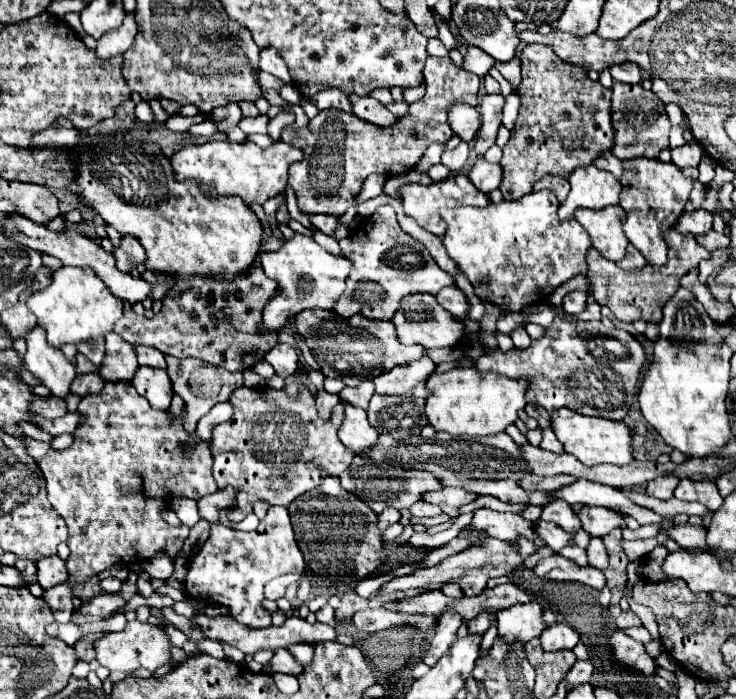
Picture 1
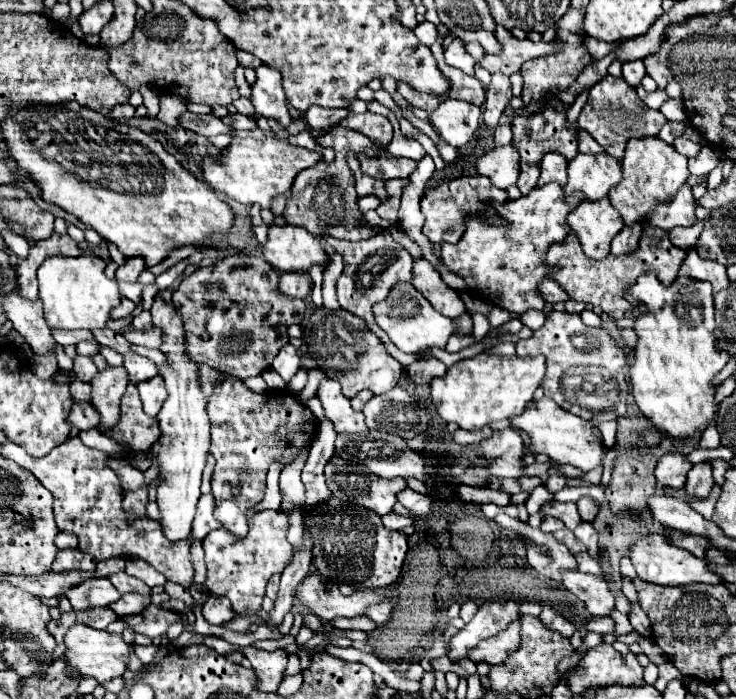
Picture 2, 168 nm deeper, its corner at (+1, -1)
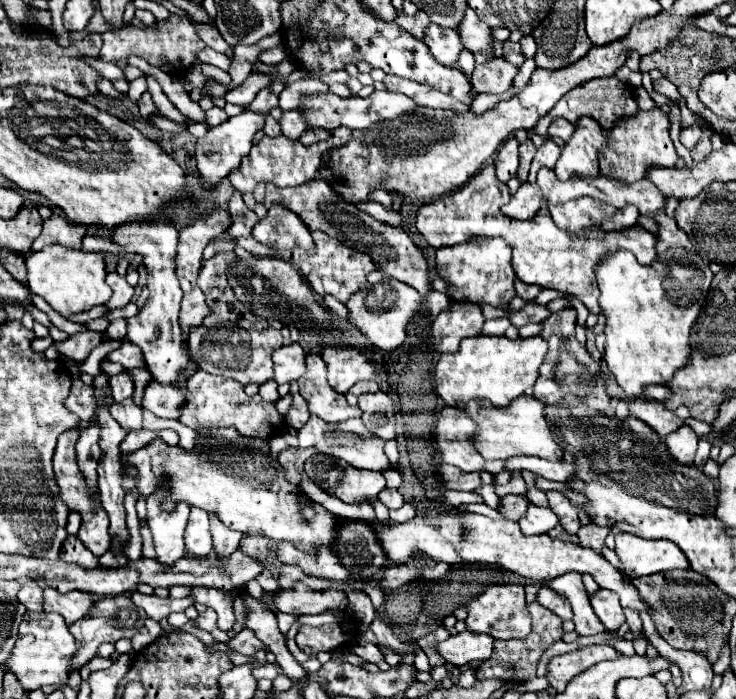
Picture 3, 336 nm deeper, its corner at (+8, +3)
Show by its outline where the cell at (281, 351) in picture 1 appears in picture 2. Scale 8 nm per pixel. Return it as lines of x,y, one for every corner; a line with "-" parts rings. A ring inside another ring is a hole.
286,344
286,346
280,350
280,354
274,358
272,368
284,378
284,382
290,382
292,376
300,370
300,358
298,358
298,354
296,354
296,348
290,346
290,344

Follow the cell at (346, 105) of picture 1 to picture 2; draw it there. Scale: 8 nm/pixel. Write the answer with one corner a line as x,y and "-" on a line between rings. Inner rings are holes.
314,106
314,108
308,108
302,114
302,120
310,128
330,128
330,126
338,124
340,120
344,120
346,116
348,116
346,108
322,108
322,106

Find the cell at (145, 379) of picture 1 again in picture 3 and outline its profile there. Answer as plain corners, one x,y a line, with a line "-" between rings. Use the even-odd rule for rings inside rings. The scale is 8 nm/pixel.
151,380
145,388
141,406
159,418
179,418
179,400
183,400
183,396
179,396
179,388
167,388

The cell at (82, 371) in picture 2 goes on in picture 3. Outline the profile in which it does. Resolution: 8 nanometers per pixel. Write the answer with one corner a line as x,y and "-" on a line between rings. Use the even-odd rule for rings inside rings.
81,332
75,336
69,336
65,342
55,342
55,348
61,356
73,360
73,362
85,362
89,352
101,342
99,332

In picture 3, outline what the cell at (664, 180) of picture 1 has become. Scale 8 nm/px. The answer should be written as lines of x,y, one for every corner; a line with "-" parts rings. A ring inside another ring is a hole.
649,110
639,116
631,116
619,124
607,134
609,144
603,150
603,156
599,156
599,168
601,174
609,180
617,180
623,184
633,184
637,180
647,178
647,172
651,168
675,168
679,156
675,152
675,146
669,138
669,118
661,110

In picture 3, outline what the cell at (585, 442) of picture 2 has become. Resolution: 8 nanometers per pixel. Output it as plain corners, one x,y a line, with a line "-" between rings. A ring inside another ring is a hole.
521,394
507,408
491,408
491,404
471,402
461,408
479,424
475,446
485,460
509,460
513,456
537,456
551,462
563,462
563,448
555,440
555,424
545,416
545,404
535,396

